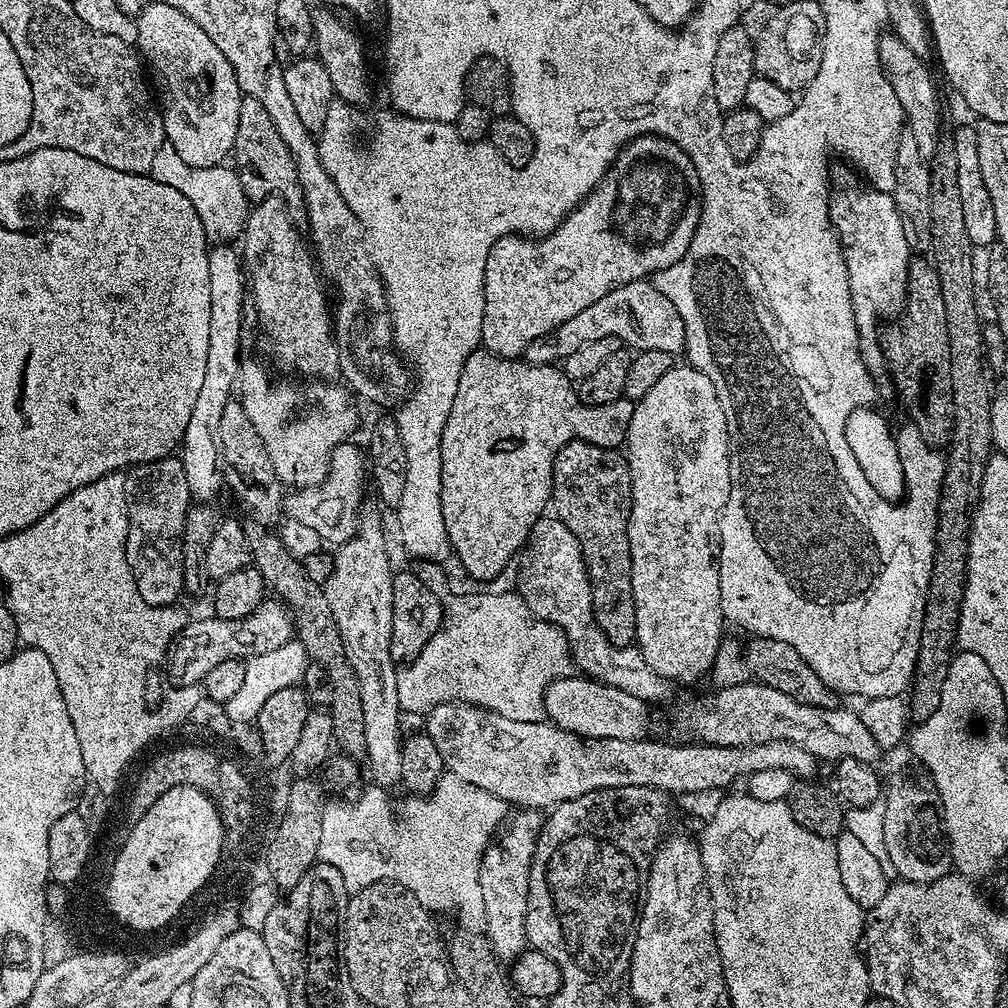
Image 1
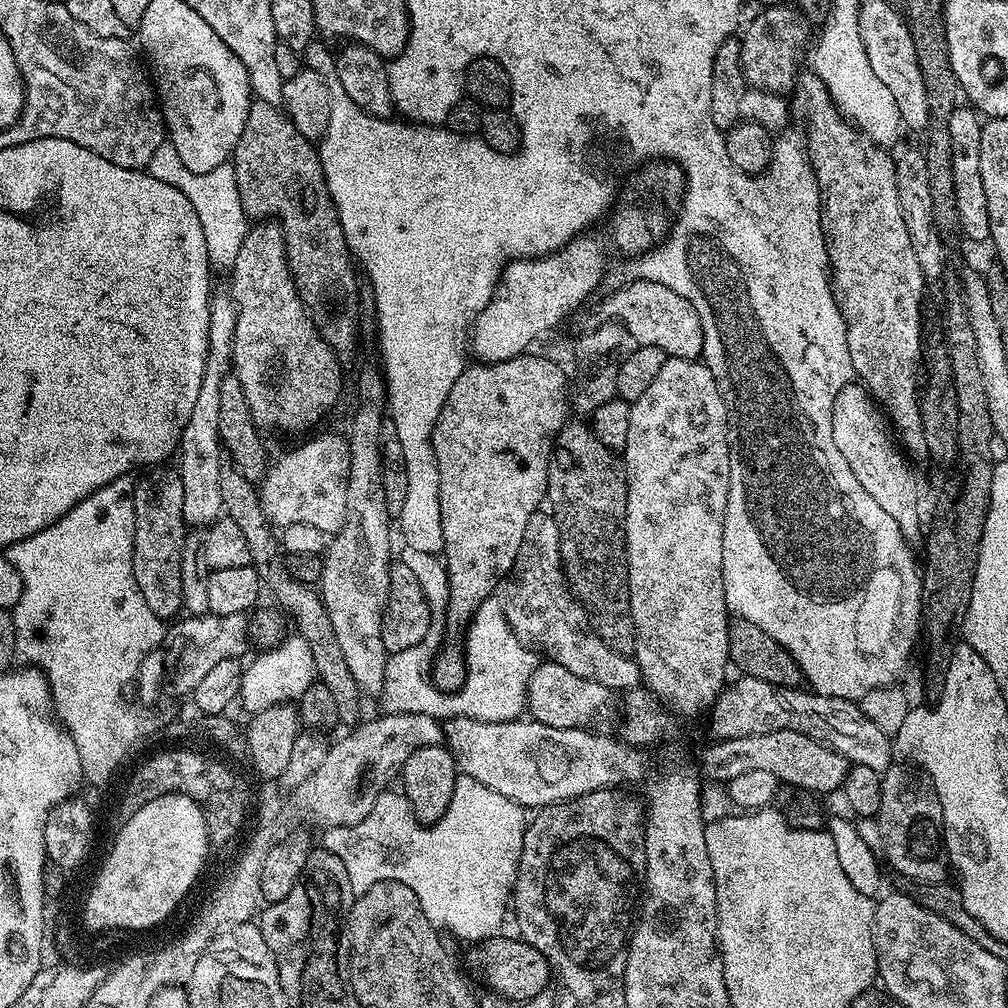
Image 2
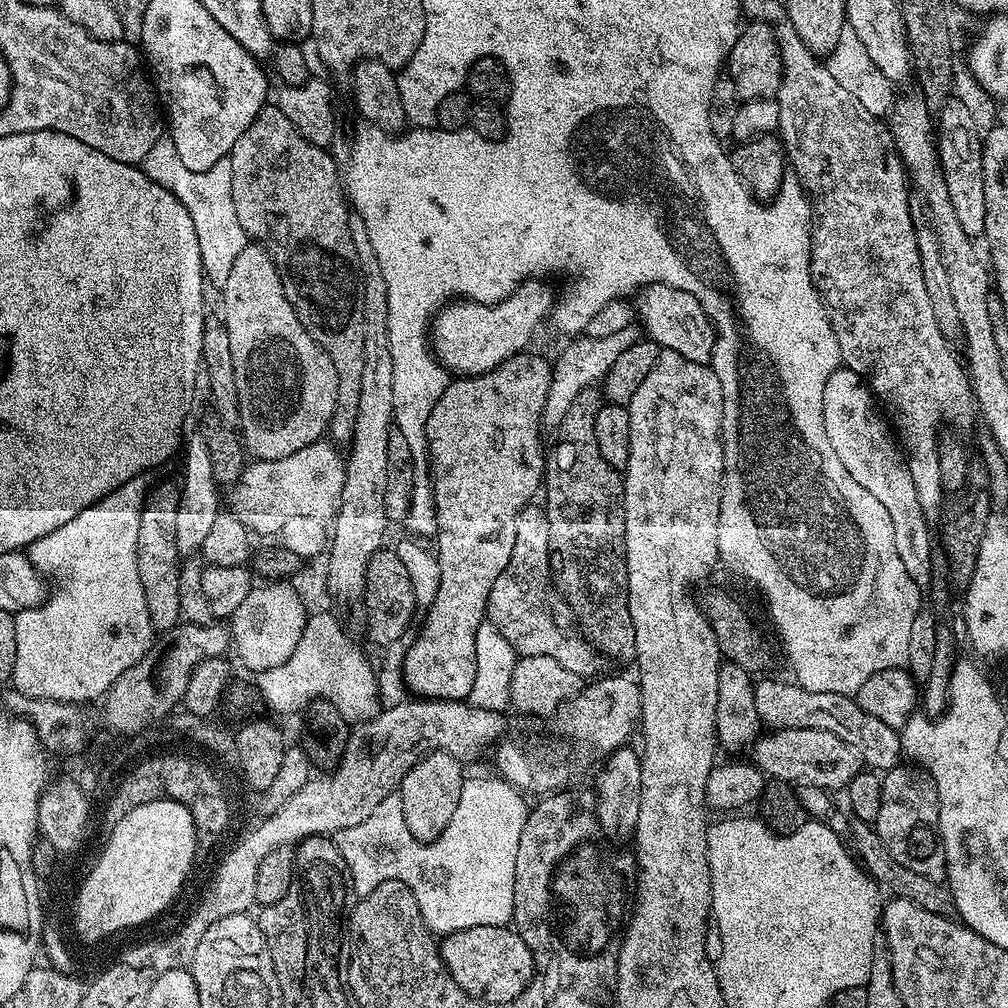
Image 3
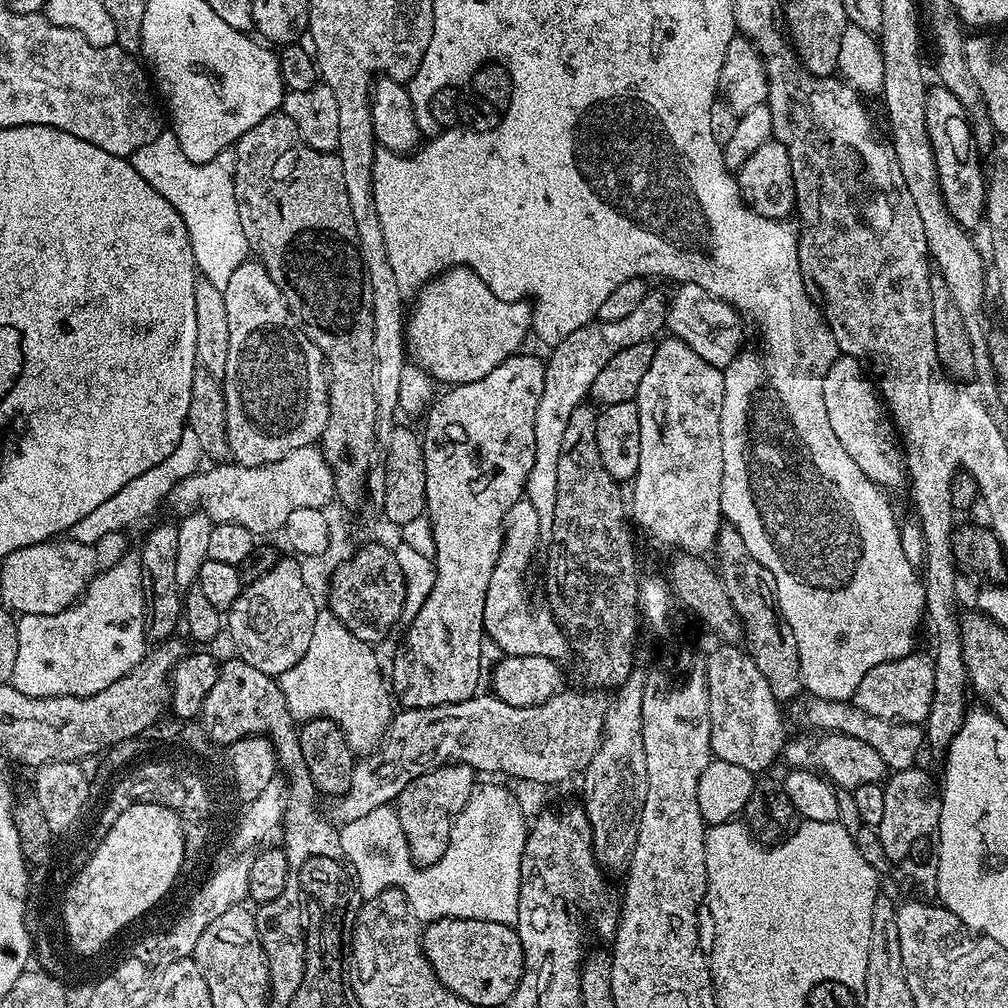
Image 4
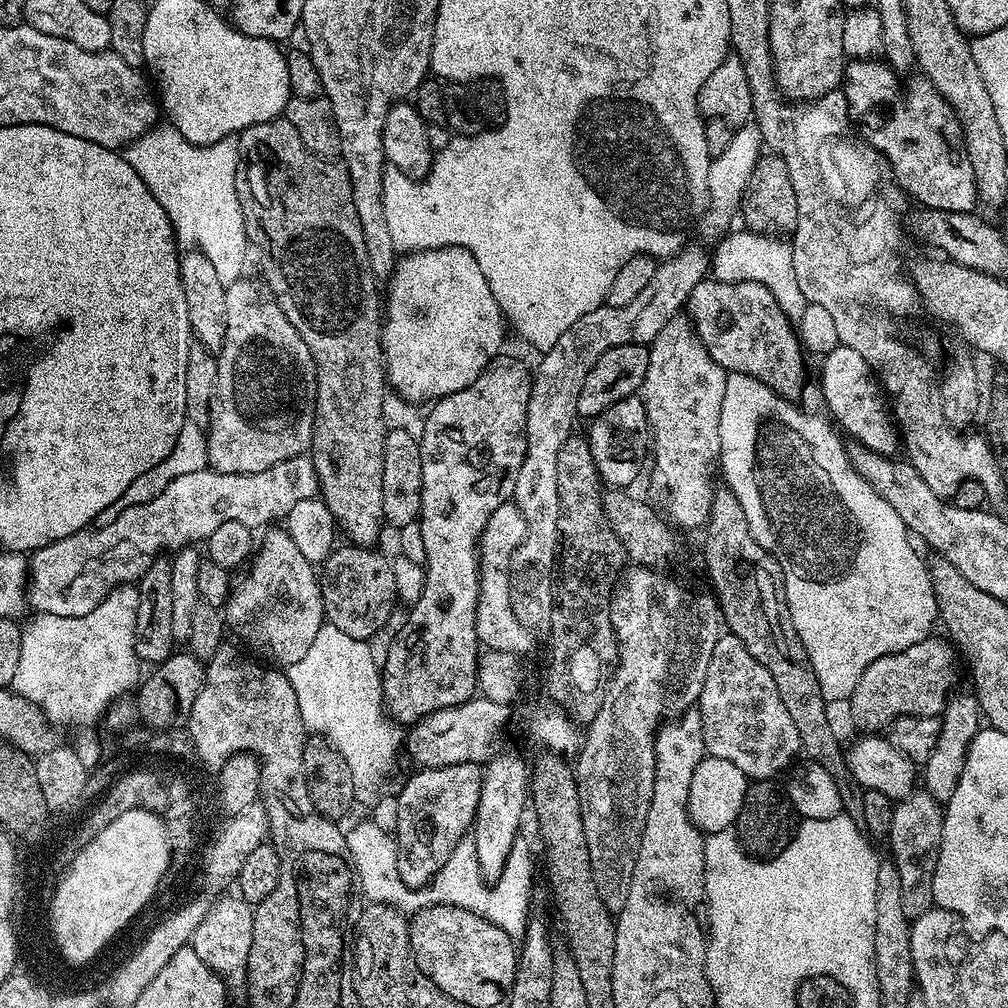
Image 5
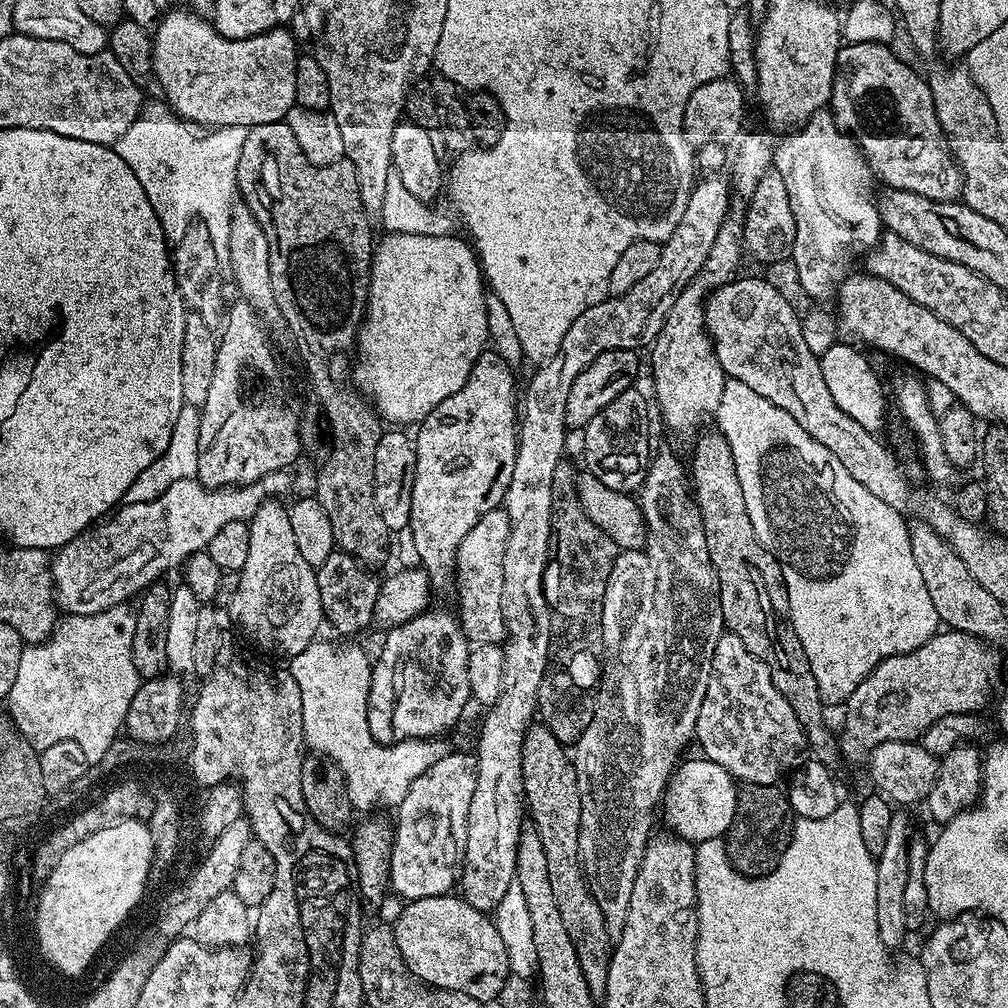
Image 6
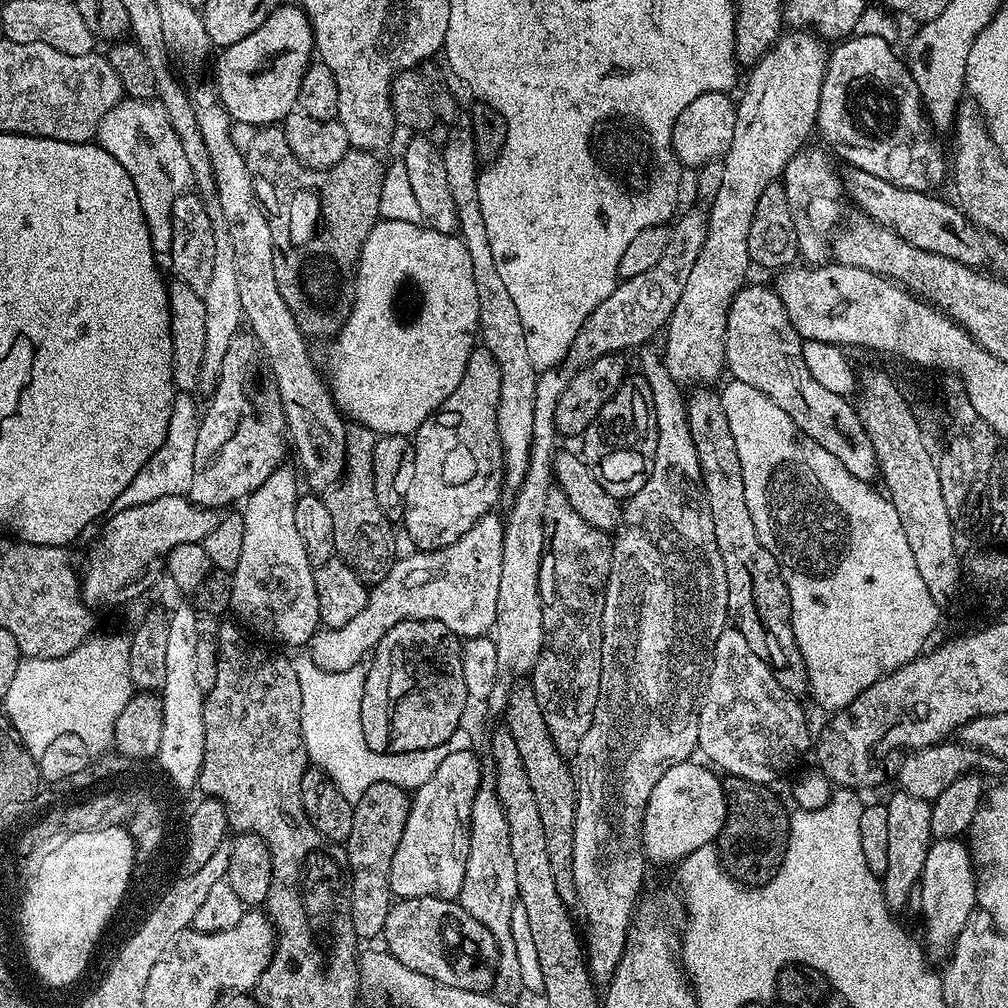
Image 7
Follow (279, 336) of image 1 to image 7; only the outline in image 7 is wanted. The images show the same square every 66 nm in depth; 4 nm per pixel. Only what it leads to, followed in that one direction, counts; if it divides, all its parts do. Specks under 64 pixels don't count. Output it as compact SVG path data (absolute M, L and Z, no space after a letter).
M237 334L230 342L230 350L226 350L226 358L222 358L222 370L216 380L216 388L210 394L209 400L212 401L209 402L208 409L203 409L200 418L198 442L194 446L194 478L190 478L186 493L188 499L199 508L224 510L229 506L236 506L236 503L239 505L247 501L252 492L258 490L258 486L262 486L266 478L270 478L270 474L285 463L284 408L280 405L280 397L275 391L268 389L267 392L256 381L256 376L252 373L256 368L256 356L258 360L256 337L251 334Z

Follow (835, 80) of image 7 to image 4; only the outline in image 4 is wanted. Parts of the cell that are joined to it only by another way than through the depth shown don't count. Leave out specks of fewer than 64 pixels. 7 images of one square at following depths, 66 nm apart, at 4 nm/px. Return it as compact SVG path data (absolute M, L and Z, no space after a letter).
M936 86L928 93L928 109L924 111L926 130L930 138L930 146L934 150L936 170L940 179L940 190L950 214L954 214L954 222L958 222L965 230L973 230L985 223L986 205L988 202L988 186L986 183L985 165L980 165L981 149L972 134L972 125L968 112L943 86Z

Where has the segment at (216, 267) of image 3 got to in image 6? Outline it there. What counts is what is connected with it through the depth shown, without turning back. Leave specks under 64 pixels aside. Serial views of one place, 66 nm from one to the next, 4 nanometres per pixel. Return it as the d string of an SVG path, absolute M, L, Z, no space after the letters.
M145 103L136 121L116 139L116 152L134 170L142 190L146 190L146 198L150 198L150 206L158 214L158 222L162 222L169 241L180 240L191 224L201 220L210 234L210 242L214 242L218 262L222 266L231 265L230 218L238 194L238 158L248 129L226 126L205 131L205 136L195 136L191 123L181 120L167 103L159 103Z

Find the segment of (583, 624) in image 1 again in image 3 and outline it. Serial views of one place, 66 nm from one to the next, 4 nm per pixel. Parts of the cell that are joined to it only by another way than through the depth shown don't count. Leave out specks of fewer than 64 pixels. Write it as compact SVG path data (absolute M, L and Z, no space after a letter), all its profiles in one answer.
M533 502L520 509L516 519L514 554L510 554L506 570L498 574L498 582L494 582L494 590L490 590L486 616L502 634L502 638L506 638L506 642L510 642L512 649L520 656L549 656L554 658L554 662L559 662L564 669L570 670L570 674L578 674L581 678L596 678L605 671L603 658L592 649L595 647L582 635L580 627L576 625L576 615L570 610L563 596L557 593L556 585L552 583L550 522L539 503Z

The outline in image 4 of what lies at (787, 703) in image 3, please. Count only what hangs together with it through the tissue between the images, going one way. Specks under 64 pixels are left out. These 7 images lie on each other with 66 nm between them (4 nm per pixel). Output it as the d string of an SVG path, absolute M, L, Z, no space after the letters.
M817 696L805 699L804 720L812 728L820 728L821 733L841 732L850 738L858 738L878 750L882 760L886 762L892 772L901 772L907 768L917 767L920 756L920 747L925 747L925 729L920 724L906 724L886 718L878 718L866 714L862 709L857 708L855 703L847 700L827 700Z

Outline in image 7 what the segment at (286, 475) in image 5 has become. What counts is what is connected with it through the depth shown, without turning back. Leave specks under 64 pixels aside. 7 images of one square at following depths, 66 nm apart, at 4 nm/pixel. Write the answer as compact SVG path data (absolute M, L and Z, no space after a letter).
M187 495L163 496L154 498L154 502L124 506L121 512L113 511L103 521L104 533L88 552L88 561L80 576L80 597L93 610L138 599L162 576L170 550L174 550L174 546L203 542L206 534L214 530L217 519L213 509L199 508Z

